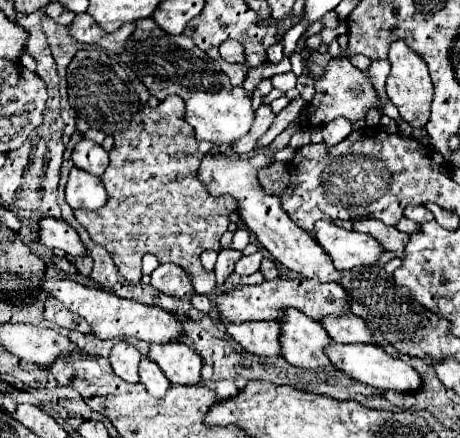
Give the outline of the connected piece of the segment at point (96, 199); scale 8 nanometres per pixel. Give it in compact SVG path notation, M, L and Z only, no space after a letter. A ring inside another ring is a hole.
M72 168L66 182L66 202L72 210L76 208L100 208L106 202L106 190L98 176L88 174L80 168Z

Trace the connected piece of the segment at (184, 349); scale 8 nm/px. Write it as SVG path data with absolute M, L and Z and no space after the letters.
M182 342L150 344L148 358L162 368L172 384L196 384L200 380L202 358Z

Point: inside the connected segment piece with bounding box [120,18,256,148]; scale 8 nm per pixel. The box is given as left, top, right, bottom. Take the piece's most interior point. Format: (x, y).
(219, 113)

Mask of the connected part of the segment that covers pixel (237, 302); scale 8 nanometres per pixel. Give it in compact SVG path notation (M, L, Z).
M278 278L270 282L262 282L258 286L236 286L228 294L220 294L216 298L220 320L232 320L232 322L248 322L248 320L280 320L282 312L286 308L298 308L306 316L310 316L316 322L322 322L324 316L334 314L342 316L346 314L346 292L340 284L320 284L316 280L308 278Z

